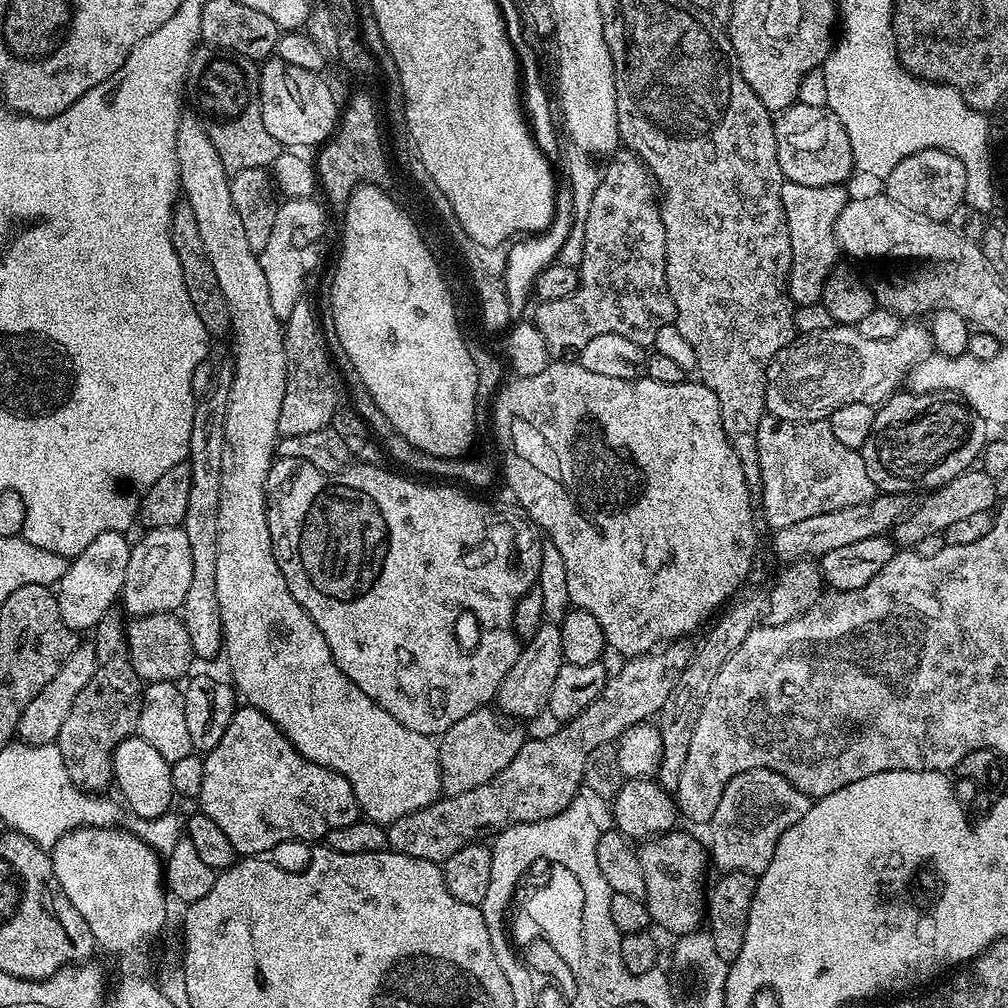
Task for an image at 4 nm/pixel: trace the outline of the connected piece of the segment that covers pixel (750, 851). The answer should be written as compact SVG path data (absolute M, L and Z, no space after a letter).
M755 768L738 774L722 790L722 798L718 802L718 810L714 810L714 818L710 825L712 831L712 848L710 844L710 860L713 865L720 867L721 873L725 872L751 872L759 874L770 866L774 858L774 850L778 846L778 838L806 814L810 803L810 797L800 792L782 774L778 774L769 768Z

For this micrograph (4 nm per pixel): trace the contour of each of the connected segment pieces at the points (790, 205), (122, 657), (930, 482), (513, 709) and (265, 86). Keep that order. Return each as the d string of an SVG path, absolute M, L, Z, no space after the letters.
M784 181L782 186L782 210L786 214L786 226L790 230L790 274L788 296L796 306L810 306L824 299L824 287L837 263L836 219L848 205L850 193L847 187L798 186L798 182Z
M113 610L106 613L103 618L99 620L94 629L94 643L96 646L96 669L94 670L94 678L90 678L90 682L86 682L86 690L82 690L82 694L78 694L78 698L74 698L74 706L70 706L70 715L66 718L66 722L62 722L62 730L55 738L55 743L62 750L62 758L66 762L66 770L70 774L70 778L81 790L84 792L94 792L97 794L105 791L104 787L107 784L113 783L114 777L112 774L112 755L118 745L128 736L135 736L138 732L138 718L140 717L140 711L142 710L142 698L144 697L145 685L138 678L138 674L134 674L134 666L130 666L130 658L128 657L128 638L126 635L126 624L122 619L120 621L121 613Z
M900 390L888 397L883 404L876 408L876 417L874 418L874 426L870 430L870 438L866 438L866 442L858 449L860 457L866 462L866 474L870 474L870 482L874 482L874 486L881 493L899 492L901 494L913 494L919 488L923 490L935 490L943 486L946 482L950 482L958 474L969 471L979 461L980 454L984 450L986 441L989 439L989 425L978 415L974 409L969 408L967 404L956 398L937 398L932 394L921 394L911 390Z
M546 622L537 634L525 641L514 666L507 671L506 678L500 683L496 699L497 709L505 717L514 720L534 718L540 712L542 714L548 707L551 687L554 686L555 676L561 670L563 661L560 627L557 623Z
M269 58L259 65L262 123L285 149L315 149L336 131L338 104L336 108L336 96L324 78L321 73L302 70L299 66L290 66L290 62L275 58Z

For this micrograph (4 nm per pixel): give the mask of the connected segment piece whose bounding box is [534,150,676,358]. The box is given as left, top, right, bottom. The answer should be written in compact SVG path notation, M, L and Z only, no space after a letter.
M617 151L607 164L608 169L603 169L598 182L598 190L594 190L590 214L586 214L586 242L578 269L579 286L566 298L535 305L534 323L552 358L575 357L586 342L602 334L622 334L622 338L630 338L630 342L652 346L658 338L658 330L673 323L676 318L674 298L670 298L670 290L666 286L666 226L662 226L656 181L634 152Z

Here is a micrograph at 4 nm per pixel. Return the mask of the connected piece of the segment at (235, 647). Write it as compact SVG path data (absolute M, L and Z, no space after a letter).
M184 114L180 117L178 134L176 135L176 157L178 158L178 174L180 175L180 191L183 199L194 210L194 219L198 221L198 234L202 238L202 246L206 246L206 258L210 258L210 266L214 266L214 275L218 277L218 286L222 286L222 298L226 302L228 311L227 335L232 336L232 381L228 384L226 399L224 402L224 449L222 450L222 490L218 498L218 610L222 610L222 626L224 627L223 655L228 655L228 668L232 671L231 683L235 691L241 697L244 696L251 707L266 714L274 722L282 735L290 741L293 748L296 748L307 760L314 762L323 768L334 770L350 782L350 786L356 795L356 801L361 813L373 824L387 826L402 818L406 814L414 814L414 810L422 810L430 806L435 800L441 799L442 789L440 786L440 750L437 741L430 736L423 736L412 732L398 718L386 714L378 702L366 698L342 670L334 662L334 654L330 654L330 646L326 646L326 638L322 638L322 630L314 626L314 618L302 610L302 606L290 594L290 586L286 586L286 578L274 558L272 549L272 535L268 525L268 475L272 469L272 462L278 452L278 410L282 408L282 390L284 389L284 337L282 335L282 322L277 319L274 310L270 306L270 286L266 286L266 274L262 274L260 257L254 250L250 250L250 241L246 238L246 230L242 226L242 218L238 218L238 210L234 210L234 198L230 198L230 186L228 181L230 173L222 166L222 158L218 158L218 150L214 150L214 142L206 134L204 125L192 114Z

